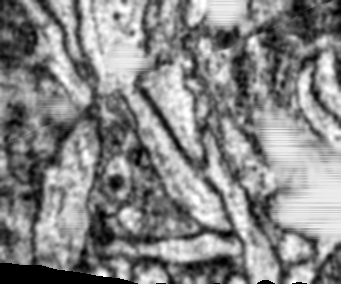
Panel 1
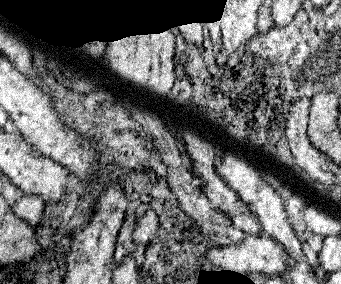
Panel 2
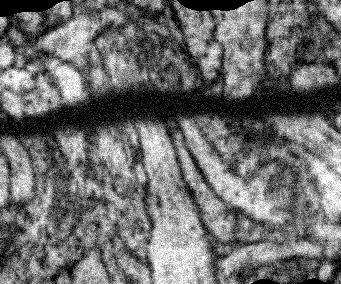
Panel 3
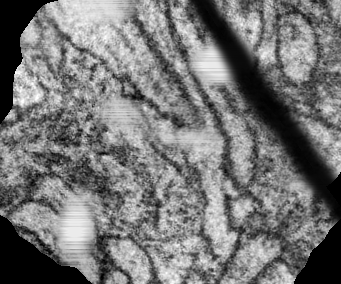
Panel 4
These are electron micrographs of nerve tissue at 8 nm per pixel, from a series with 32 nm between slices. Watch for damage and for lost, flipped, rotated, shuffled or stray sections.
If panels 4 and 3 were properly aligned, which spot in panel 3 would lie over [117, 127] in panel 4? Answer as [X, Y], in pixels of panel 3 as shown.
[106, 160]

